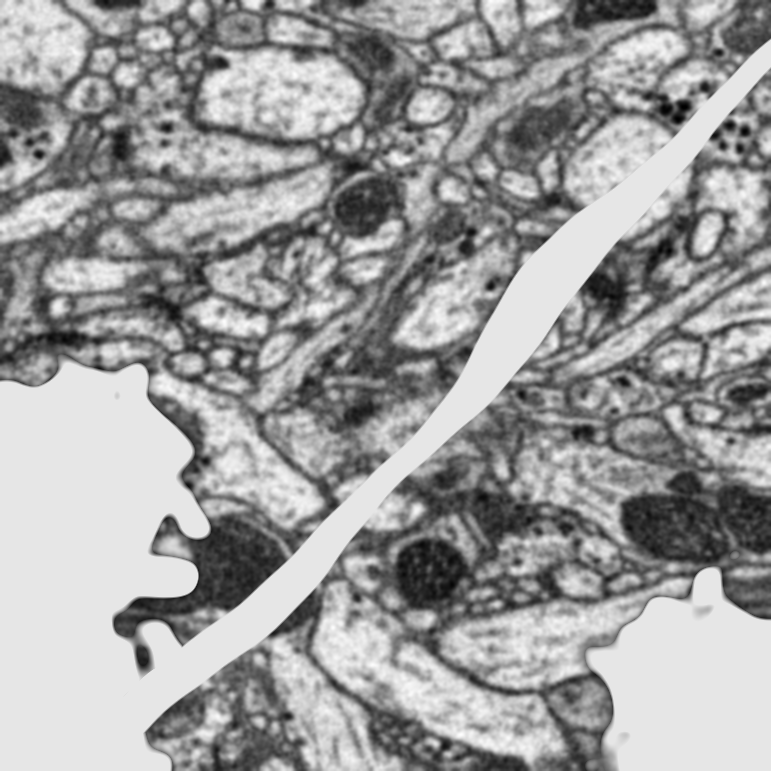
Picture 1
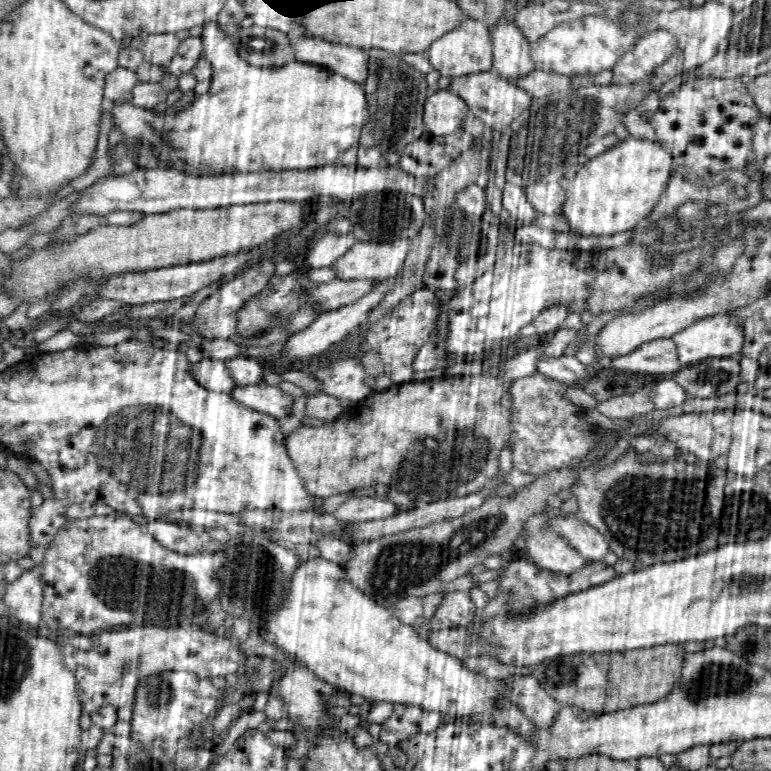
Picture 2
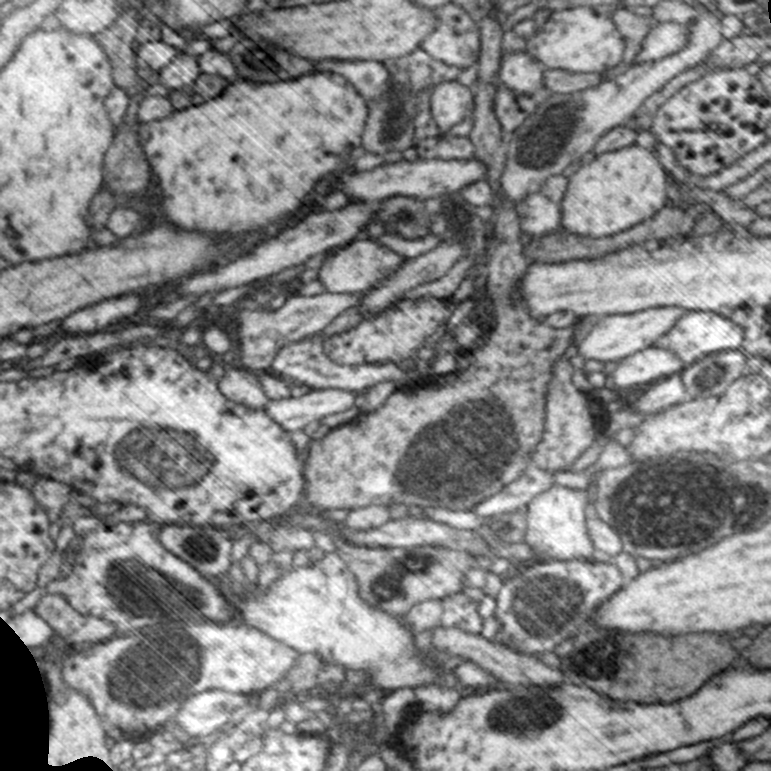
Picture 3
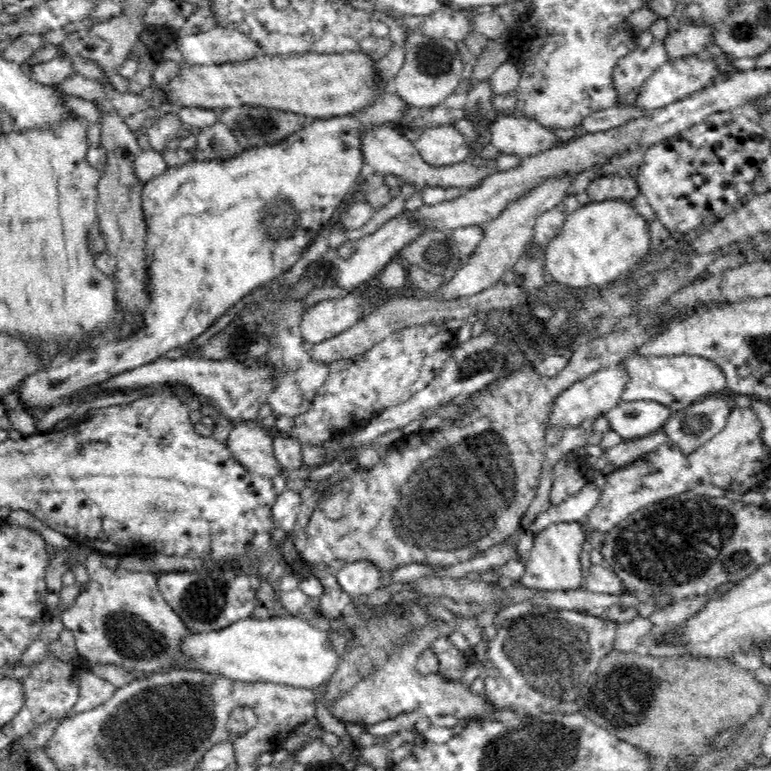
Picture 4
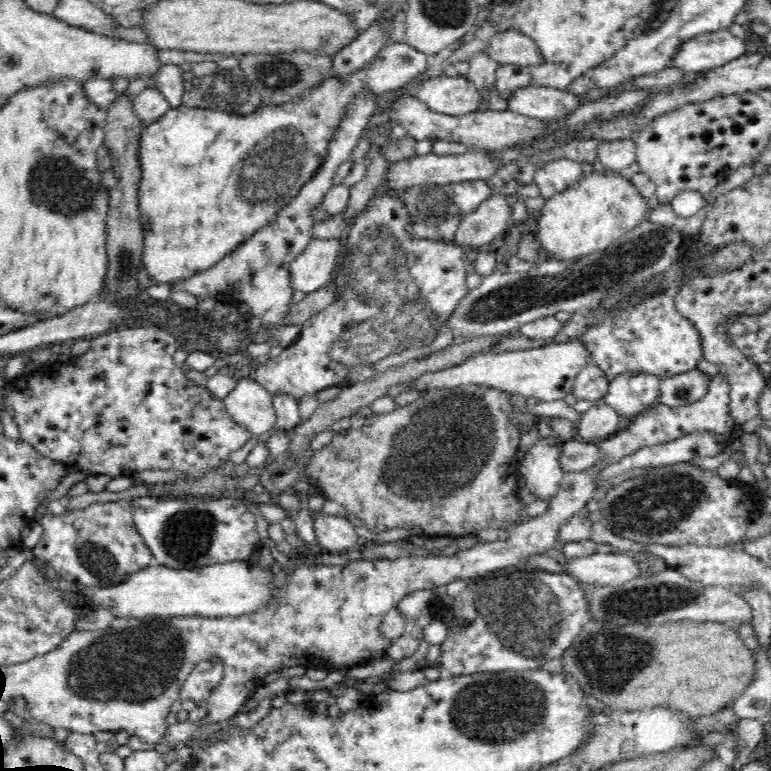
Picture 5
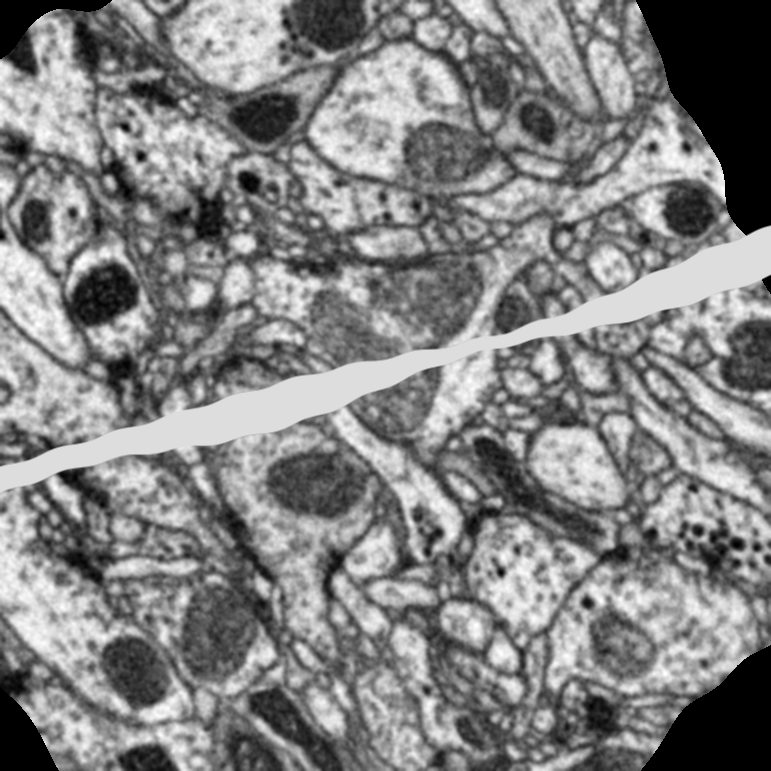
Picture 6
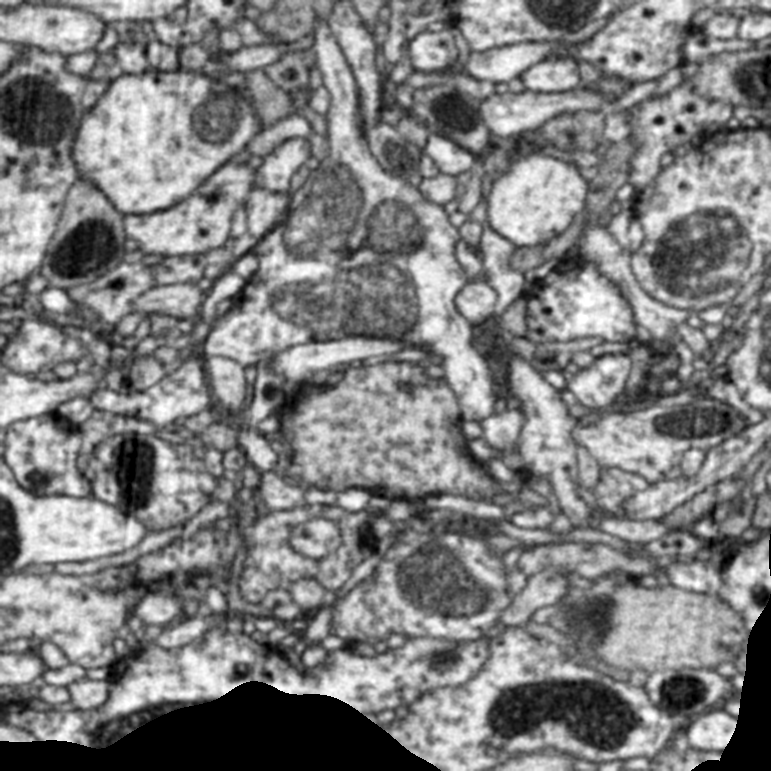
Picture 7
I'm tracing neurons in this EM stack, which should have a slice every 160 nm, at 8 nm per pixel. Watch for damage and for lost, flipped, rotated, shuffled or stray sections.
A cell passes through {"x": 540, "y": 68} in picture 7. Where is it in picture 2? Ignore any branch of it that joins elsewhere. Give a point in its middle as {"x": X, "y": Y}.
{"x": 513, "y": 54}

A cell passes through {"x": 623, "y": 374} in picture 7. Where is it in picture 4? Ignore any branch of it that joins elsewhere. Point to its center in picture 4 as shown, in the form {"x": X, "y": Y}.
{"x": 632, "y": 420}

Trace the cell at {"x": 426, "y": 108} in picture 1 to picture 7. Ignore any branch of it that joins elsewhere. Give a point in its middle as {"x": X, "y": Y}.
{"x": 431, "y": 50}

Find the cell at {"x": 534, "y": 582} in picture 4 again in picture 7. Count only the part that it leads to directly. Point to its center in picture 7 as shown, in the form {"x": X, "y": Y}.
{"x": 362, "y": 253}

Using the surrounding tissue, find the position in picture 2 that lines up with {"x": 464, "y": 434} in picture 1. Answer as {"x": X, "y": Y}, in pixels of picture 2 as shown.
{"x": 455, "y": 425}

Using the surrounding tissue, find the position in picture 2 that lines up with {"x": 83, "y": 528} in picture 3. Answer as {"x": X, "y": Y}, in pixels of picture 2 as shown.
{"x": 65, "y": 515}

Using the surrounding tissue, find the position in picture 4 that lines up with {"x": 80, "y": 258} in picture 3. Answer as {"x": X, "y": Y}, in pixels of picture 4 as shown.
{"x": 73, "y": 314}

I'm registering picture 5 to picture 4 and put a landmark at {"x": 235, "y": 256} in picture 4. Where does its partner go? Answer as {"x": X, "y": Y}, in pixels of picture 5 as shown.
{"x": 236, "y": 196}

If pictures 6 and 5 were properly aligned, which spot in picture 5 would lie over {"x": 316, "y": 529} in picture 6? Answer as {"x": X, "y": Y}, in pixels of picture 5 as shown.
{"x": 474, "y": 476}

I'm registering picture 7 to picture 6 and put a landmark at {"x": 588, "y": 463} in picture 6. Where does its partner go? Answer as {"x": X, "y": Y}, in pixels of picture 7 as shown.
{"x": 551, "y": 179}

